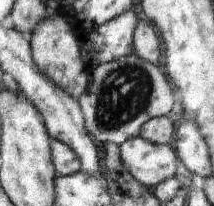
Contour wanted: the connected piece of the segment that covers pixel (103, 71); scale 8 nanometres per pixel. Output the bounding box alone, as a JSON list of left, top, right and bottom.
[77,53,174,146]

